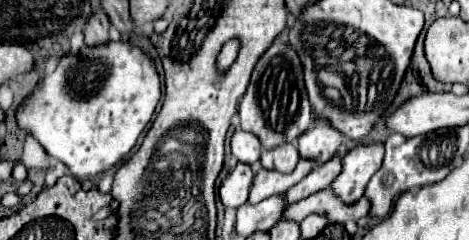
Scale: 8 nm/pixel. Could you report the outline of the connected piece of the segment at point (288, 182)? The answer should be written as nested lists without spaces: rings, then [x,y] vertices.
[[[300,160],[298,166],[294,168],[294,172],[290,172],[290,174],[280,174],[280,172],[272,172],[272,170],[264,170],[264,168],[256,170],[252,186],[250,186],[248,204],[258,204],[264,198],[284,194],[286,188],[300,182],[312,170],[312,166],[314,164],[310,160]]]

